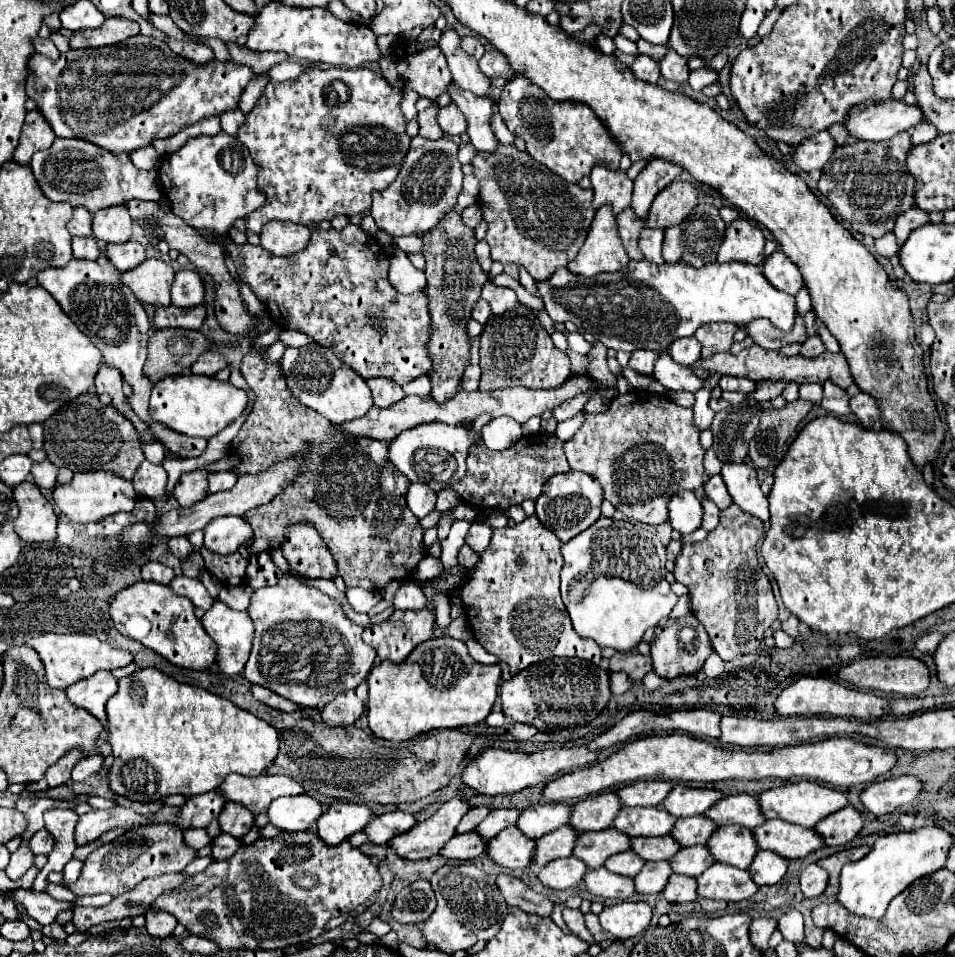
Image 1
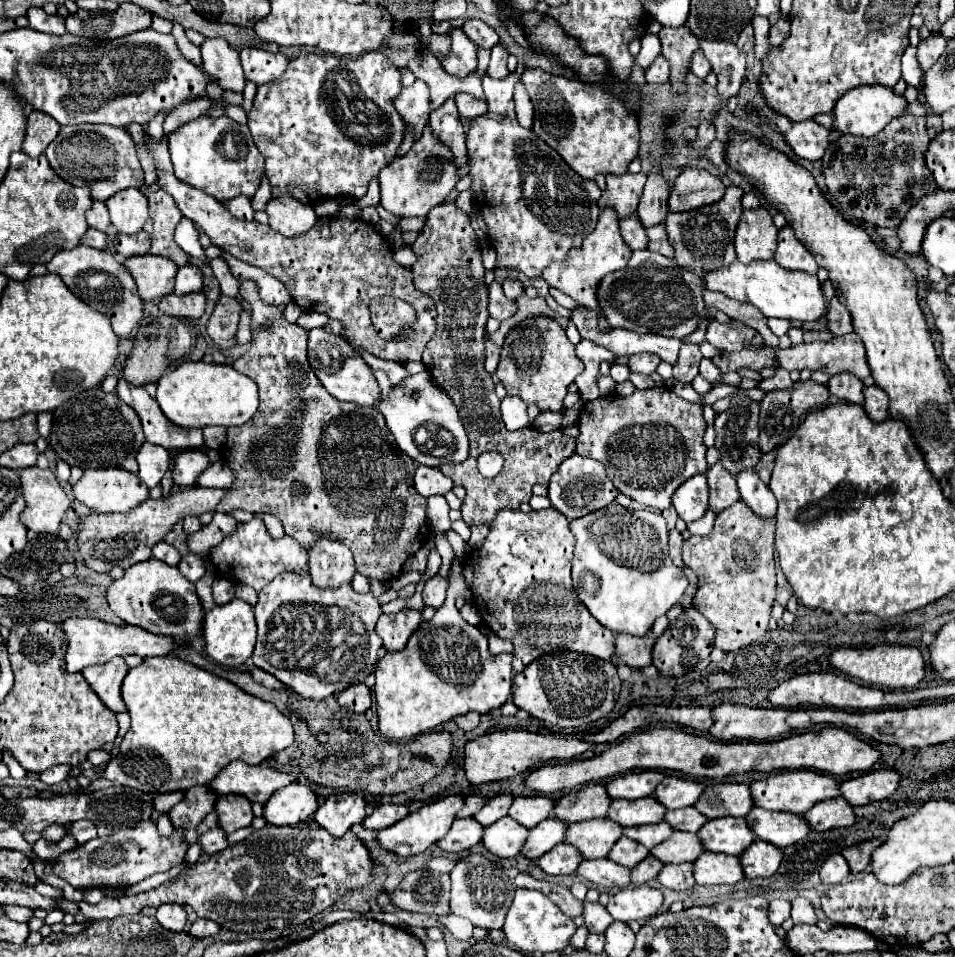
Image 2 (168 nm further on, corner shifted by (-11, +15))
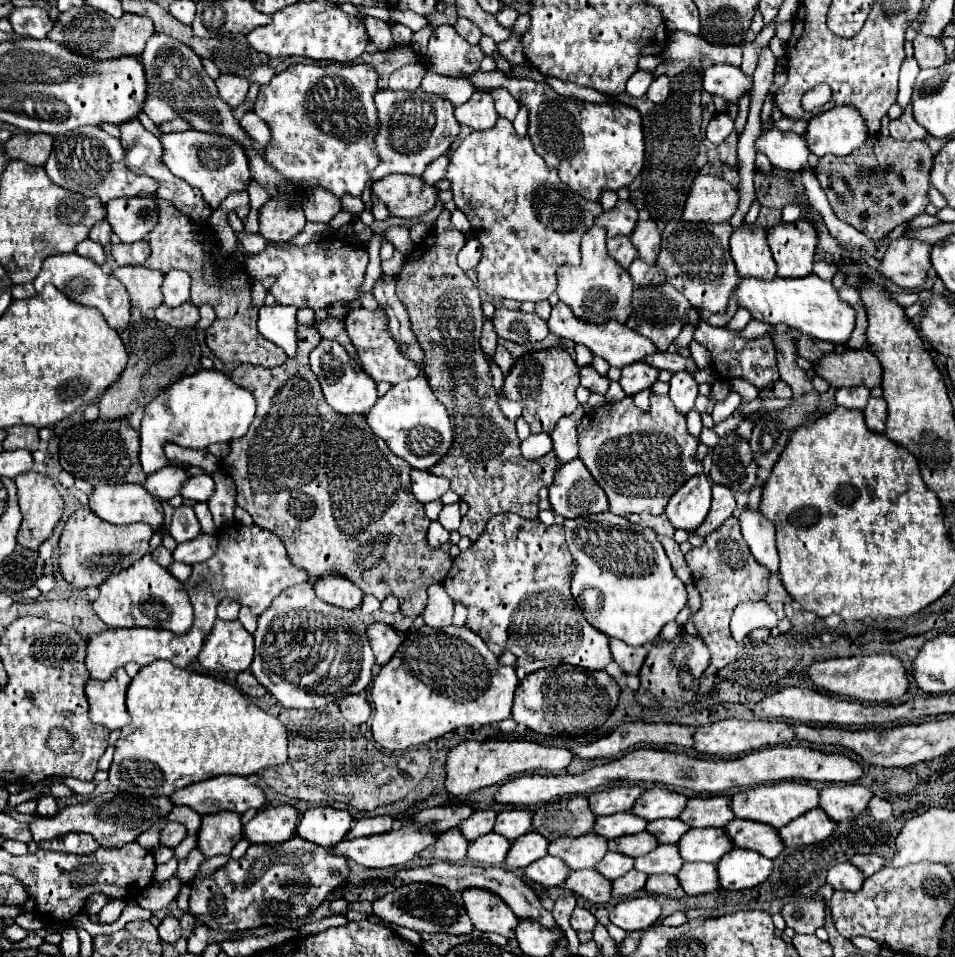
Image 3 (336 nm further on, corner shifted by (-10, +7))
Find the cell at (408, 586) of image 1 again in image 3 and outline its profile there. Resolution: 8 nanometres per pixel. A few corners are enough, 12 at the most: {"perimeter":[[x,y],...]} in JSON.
{"perimeter":[[443,584],[427,588],[423,618],[431,628],[453,622],[453,602]]}

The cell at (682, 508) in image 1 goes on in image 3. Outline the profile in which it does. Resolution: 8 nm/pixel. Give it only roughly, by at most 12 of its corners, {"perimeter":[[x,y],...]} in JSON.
{"perimeter":[[705,474],[671,496],[665,514],[675,528],[693,532],[711,506]]}

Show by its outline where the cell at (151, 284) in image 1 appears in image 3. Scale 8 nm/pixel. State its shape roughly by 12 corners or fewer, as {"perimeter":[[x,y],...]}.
{"perimeter":[[145,266],[113,272],[127,288],[131,306],[151,310],[163,304],[163,272]]}

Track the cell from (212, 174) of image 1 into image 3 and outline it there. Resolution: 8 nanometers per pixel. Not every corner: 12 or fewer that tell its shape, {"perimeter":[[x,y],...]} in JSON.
{"perimeter":[[163,134],[163,162],[217,208],[251,182],[239,142]]}

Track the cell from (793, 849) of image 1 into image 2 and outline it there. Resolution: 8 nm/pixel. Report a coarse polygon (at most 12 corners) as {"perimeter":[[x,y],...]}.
{"perimeter":[[752,808],[744,820],[756,840],[792,846],[810,832],[800,816]]}

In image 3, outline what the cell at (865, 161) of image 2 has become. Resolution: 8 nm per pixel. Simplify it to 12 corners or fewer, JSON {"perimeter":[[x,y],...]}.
{"perimeter":[[877,132],[815,170],[877,242],[925,212],[933,152]]}

